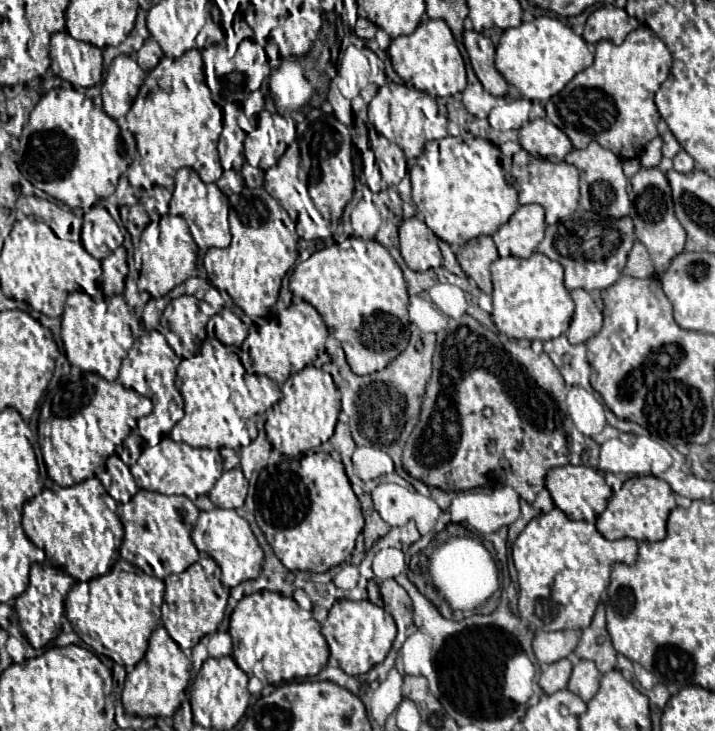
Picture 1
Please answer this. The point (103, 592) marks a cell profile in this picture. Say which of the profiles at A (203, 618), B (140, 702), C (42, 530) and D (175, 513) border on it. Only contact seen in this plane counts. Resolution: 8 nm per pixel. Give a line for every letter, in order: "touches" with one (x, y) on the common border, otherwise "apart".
A: touches (162, 602)
B: touches (147, 648)
C: touches (98, 576)
D: touches (141, 569)

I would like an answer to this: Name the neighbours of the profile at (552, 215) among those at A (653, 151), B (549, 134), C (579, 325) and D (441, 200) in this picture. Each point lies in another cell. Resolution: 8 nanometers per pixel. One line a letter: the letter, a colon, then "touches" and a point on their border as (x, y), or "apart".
A: apart
B: touches (541, 157)
C: apart
D: touches (517, 195)

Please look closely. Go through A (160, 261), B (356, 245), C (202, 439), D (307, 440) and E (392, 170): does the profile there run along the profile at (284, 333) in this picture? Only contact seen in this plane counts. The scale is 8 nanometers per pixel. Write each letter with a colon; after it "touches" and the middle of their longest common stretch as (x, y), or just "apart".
A: apart
B: touches (315, 310)
C: touches (267, 378)
D: touches (295, 372)
E: apart

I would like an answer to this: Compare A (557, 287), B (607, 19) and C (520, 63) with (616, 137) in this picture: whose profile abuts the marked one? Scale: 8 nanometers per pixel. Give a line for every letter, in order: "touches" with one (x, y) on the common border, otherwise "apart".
A: apart
B: touches (614, 42)
C: touches (574, 76)

